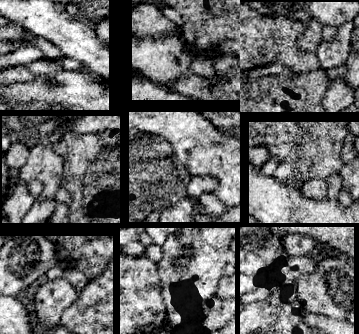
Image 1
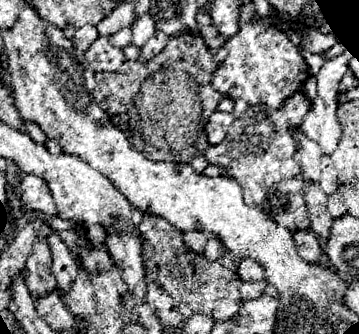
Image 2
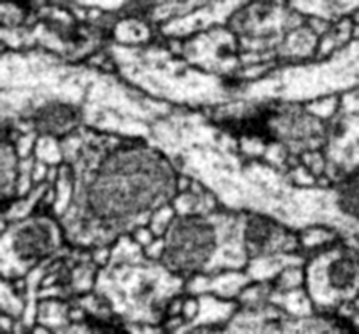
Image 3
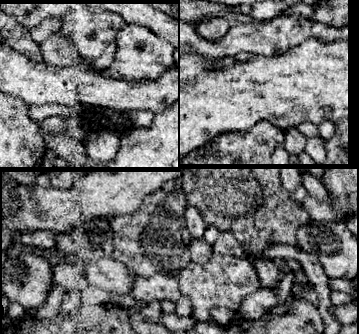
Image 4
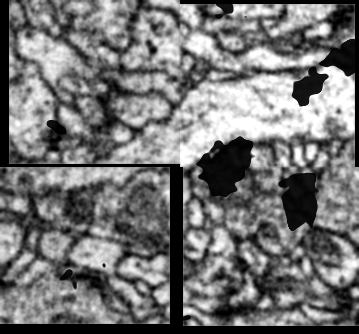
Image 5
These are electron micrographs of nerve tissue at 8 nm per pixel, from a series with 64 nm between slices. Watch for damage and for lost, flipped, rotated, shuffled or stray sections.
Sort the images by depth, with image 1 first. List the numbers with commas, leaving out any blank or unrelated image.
1, 2, 3, 4, 5

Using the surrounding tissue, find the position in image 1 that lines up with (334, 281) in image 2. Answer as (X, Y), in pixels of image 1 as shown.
(349, 248)

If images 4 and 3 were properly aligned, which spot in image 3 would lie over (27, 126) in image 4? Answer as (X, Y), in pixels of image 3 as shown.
(329, 123)

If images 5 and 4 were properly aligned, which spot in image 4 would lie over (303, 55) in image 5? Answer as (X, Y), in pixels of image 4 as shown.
(283, 34)

